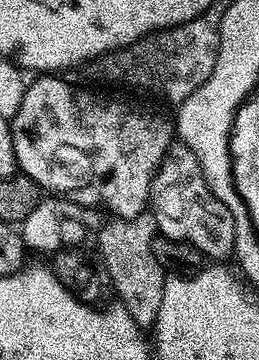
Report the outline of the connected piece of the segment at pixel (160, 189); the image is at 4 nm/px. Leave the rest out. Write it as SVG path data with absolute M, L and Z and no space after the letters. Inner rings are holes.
M173 146L168 149L168 155L152 179L150 211L156 220L159 235L194 246L209 261L224 262L227 256L235 253L234 212L226 210L226 206L214 198L210 186L206 186L202 166L198 166L198 158L194 158L189 148Z

